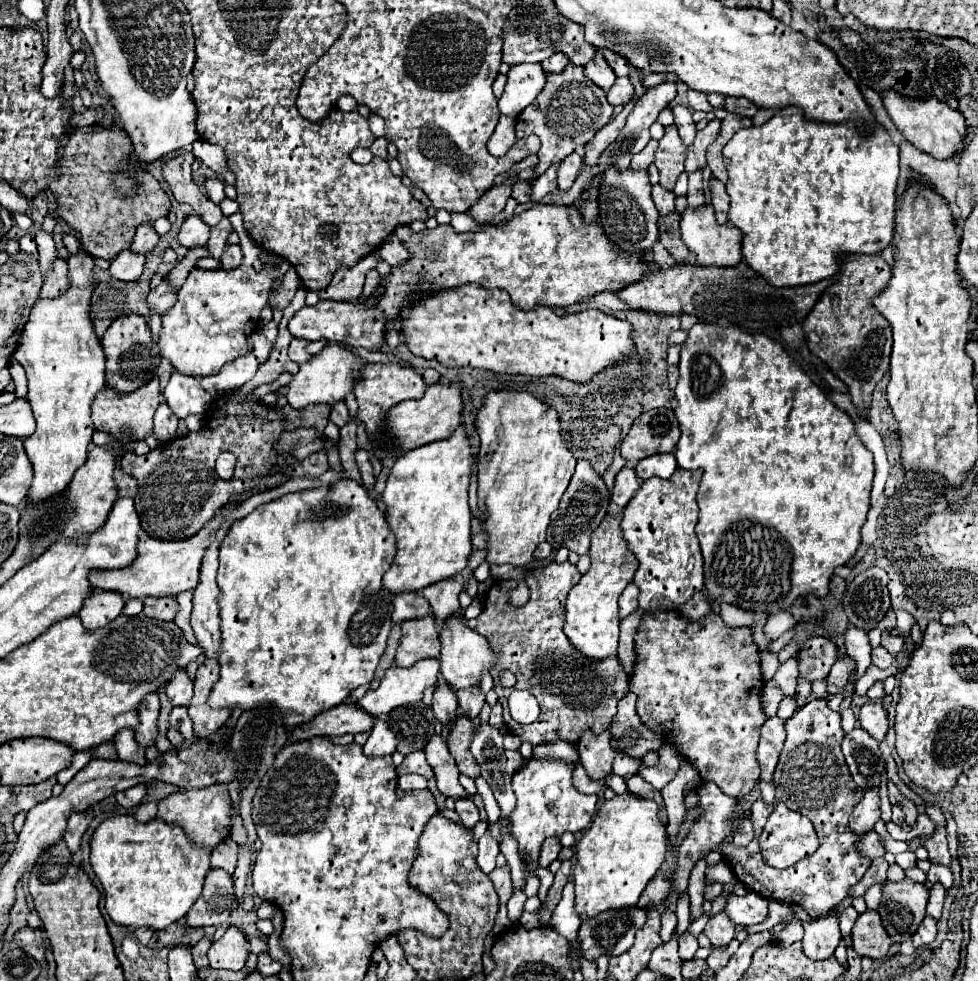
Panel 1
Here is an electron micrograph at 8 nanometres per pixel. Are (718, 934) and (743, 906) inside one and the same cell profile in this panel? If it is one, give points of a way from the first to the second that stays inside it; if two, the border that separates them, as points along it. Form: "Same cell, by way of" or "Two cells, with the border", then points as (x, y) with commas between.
Two cells, with the border (722, 912), (726, 913), (727, 917), (729, 917), (729, 919), (732, 919), (732, 922), (735, 923), (735, 925), (738, 925), (739, 929)

